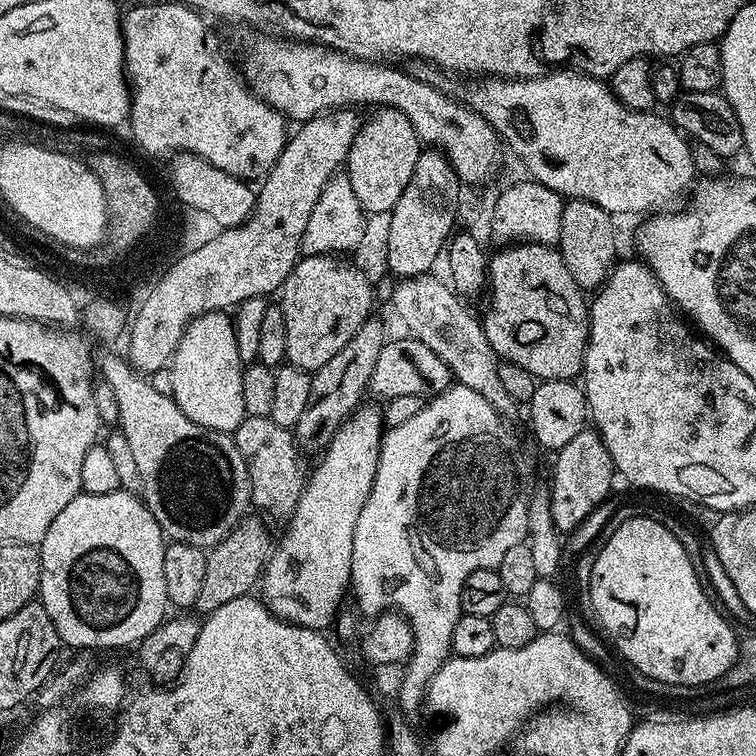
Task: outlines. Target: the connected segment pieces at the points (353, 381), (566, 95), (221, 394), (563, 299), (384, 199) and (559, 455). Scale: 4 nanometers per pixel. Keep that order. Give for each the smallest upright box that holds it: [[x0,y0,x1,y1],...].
[[294,319,386,453],[406,60,698,214],[170,311,245,433],[482,242,590,381],[346,107,422,214],[550,430,614,534]]

